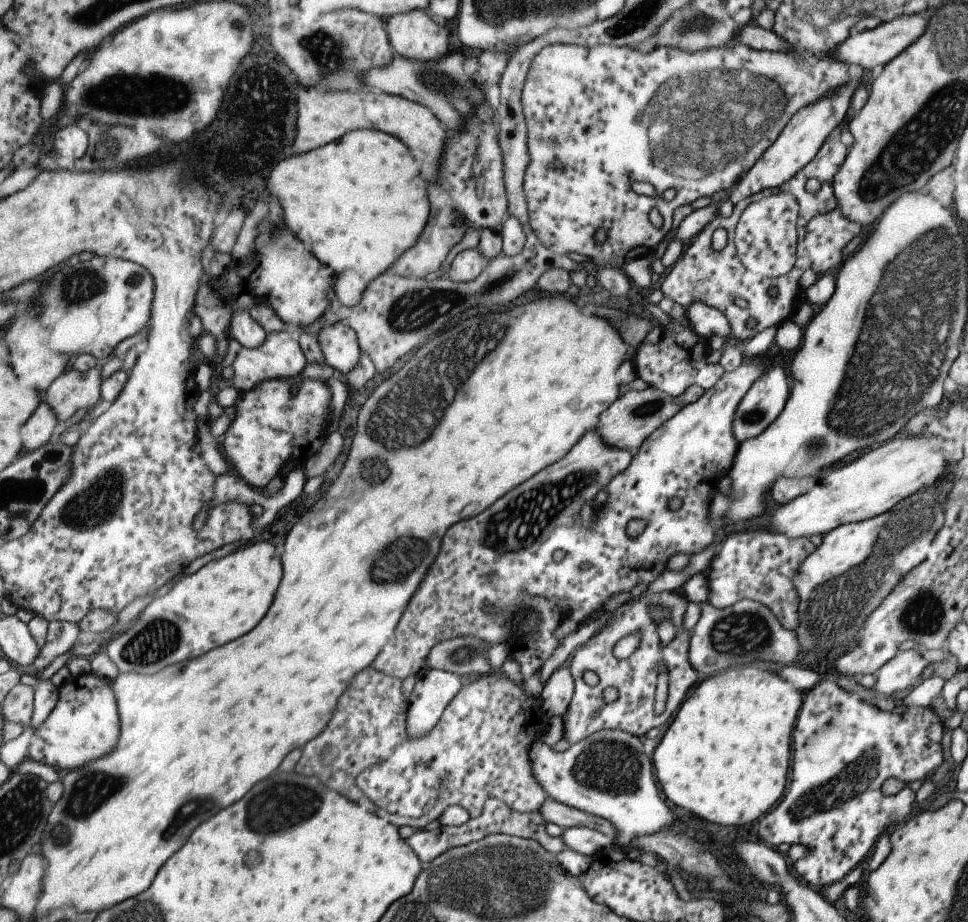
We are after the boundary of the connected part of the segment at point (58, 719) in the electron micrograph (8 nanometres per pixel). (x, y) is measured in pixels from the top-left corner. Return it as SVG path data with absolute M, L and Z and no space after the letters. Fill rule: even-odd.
M95 672L85 673L76 678L71 678L59 687L57 706L49 715L49 718L38 728L32 738L29 749L29 757L35 762L47 763L65 774L69 770L81 768L87 762L97 760L99 756L105 756L115 750L119 736L121 736L121 717L117 694L112 683Z

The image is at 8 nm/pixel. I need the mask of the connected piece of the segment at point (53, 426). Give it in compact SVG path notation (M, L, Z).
M49 401L38 406L34 415L21 428L24 452L34 451L46 445L57 430L60 418Z

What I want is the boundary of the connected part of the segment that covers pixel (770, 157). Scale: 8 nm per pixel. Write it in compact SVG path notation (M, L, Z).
M861 77L849 79L834 91L825 93L815 102L796 110L781 129L773 144L764 150L757 162L745 173L745 176L733 184L733 190L728 195L729 202L734 205L739 200L760 192L760 190L775 188L783 181L790 179L805 163L808 163L823 144L825 137L831 130L839 126L843 116L847 114L847 107L855 89L861 84Z

